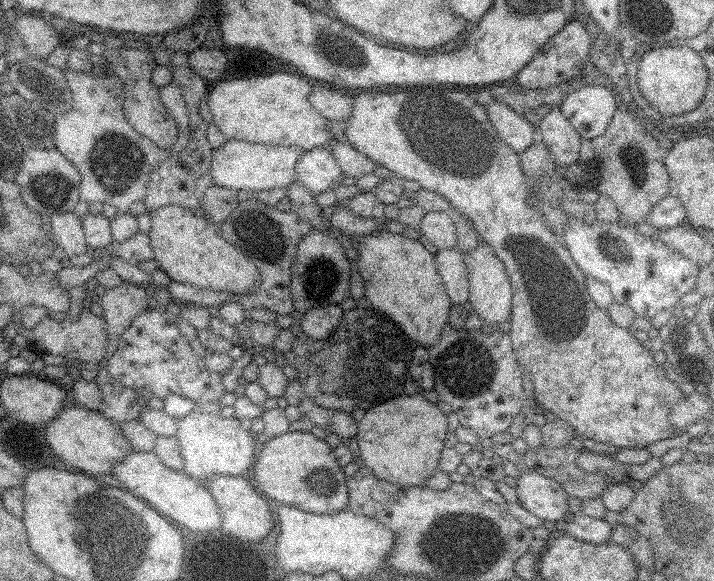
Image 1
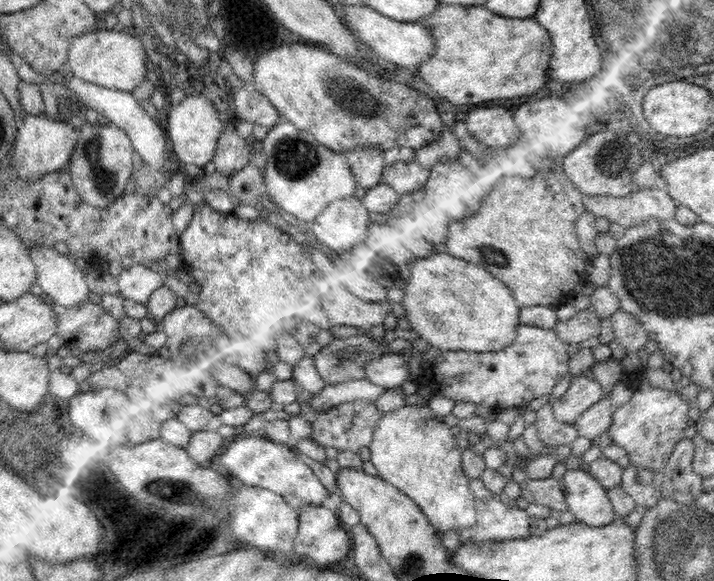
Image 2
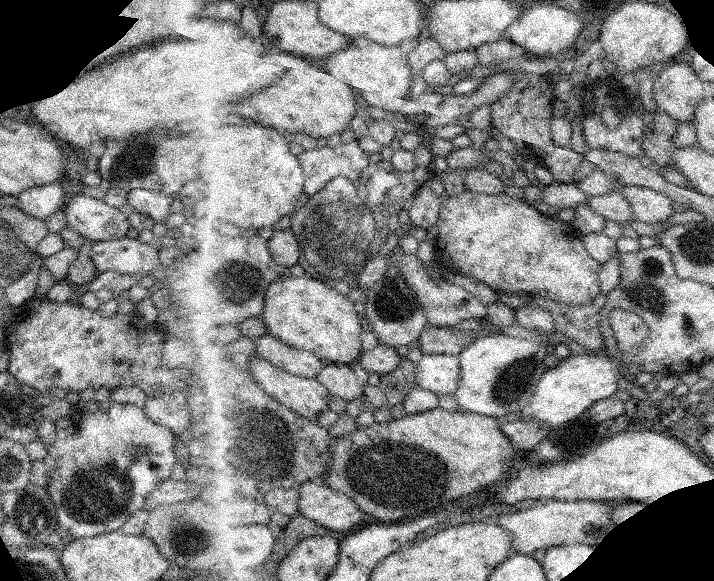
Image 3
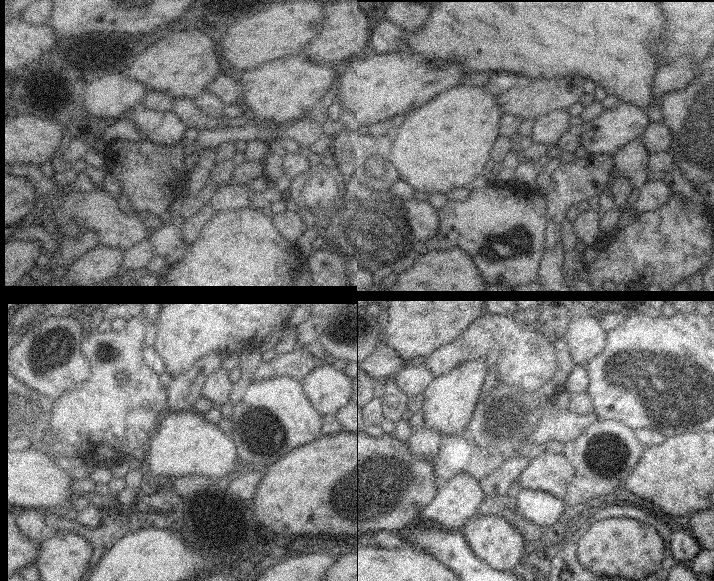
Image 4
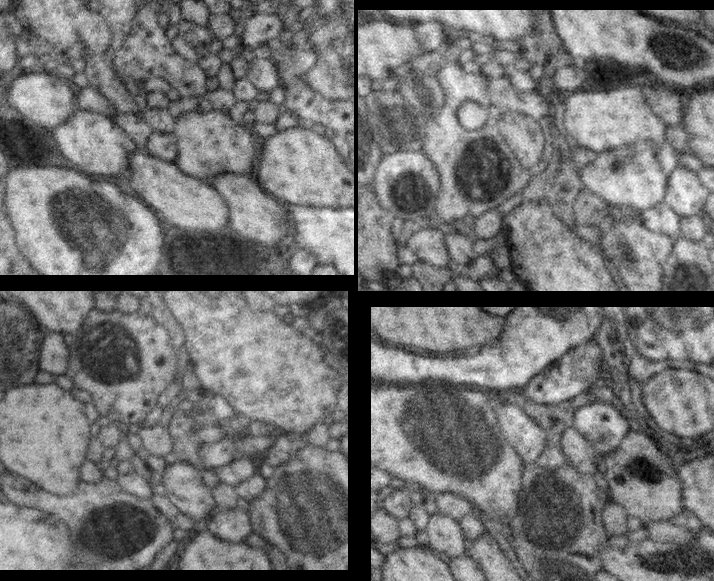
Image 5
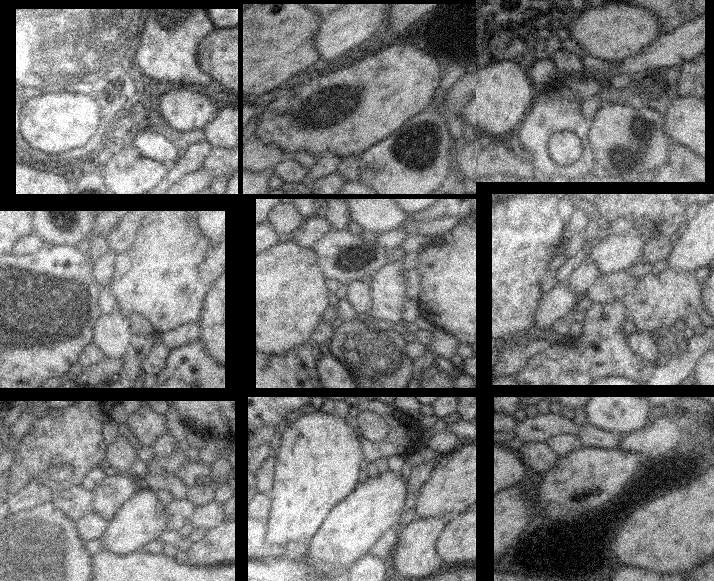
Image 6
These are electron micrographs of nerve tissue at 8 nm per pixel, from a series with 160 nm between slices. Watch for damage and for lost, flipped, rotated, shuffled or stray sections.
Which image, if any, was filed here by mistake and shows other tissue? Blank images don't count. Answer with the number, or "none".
none

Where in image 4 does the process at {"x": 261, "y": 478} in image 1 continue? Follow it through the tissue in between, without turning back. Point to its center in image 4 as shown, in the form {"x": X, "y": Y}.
{"x": 369, "y": 92}

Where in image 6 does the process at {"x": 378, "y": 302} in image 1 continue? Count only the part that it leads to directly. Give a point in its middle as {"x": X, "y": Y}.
{"x": 274, "y": 302}

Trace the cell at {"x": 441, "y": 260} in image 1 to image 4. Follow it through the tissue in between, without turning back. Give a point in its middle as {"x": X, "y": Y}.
{"x": 520, "y": 356}

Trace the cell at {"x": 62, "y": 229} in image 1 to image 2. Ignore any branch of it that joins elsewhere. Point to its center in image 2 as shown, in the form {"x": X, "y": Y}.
{"x": 137, "y": 283}

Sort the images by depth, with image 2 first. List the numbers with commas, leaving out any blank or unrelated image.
2, 6, 4, 3, 5, 1

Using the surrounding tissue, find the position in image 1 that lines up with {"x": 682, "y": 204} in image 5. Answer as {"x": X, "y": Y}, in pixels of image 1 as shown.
{"x": 324, "y": 192}

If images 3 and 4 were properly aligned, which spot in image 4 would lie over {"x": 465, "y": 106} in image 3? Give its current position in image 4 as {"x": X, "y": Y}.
{"x": 189, "y": 149}

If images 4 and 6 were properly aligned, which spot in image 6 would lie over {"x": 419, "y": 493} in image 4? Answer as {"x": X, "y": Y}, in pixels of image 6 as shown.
{"x": 256, "y": 126}

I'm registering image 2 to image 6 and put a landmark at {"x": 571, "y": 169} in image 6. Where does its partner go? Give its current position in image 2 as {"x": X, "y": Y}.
{"x": 141, "y": 201}

